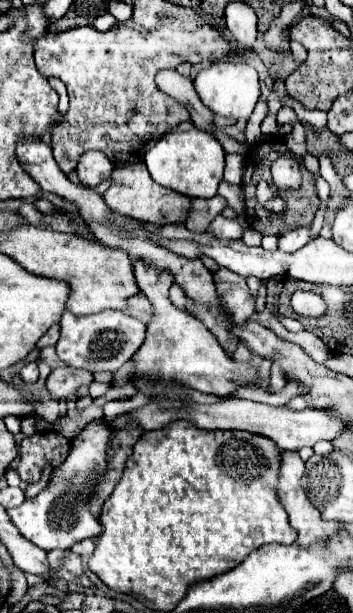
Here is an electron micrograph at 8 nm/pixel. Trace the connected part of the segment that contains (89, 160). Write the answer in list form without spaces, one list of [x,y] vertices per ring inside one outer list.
[[[88,150],[84,156],[80,156],[80,162],[76,166],[78,178],[84,186],[98,186],[102,180],[108,180],[112,174],[112,162],[104,156],[104,152],[98,150]]]

